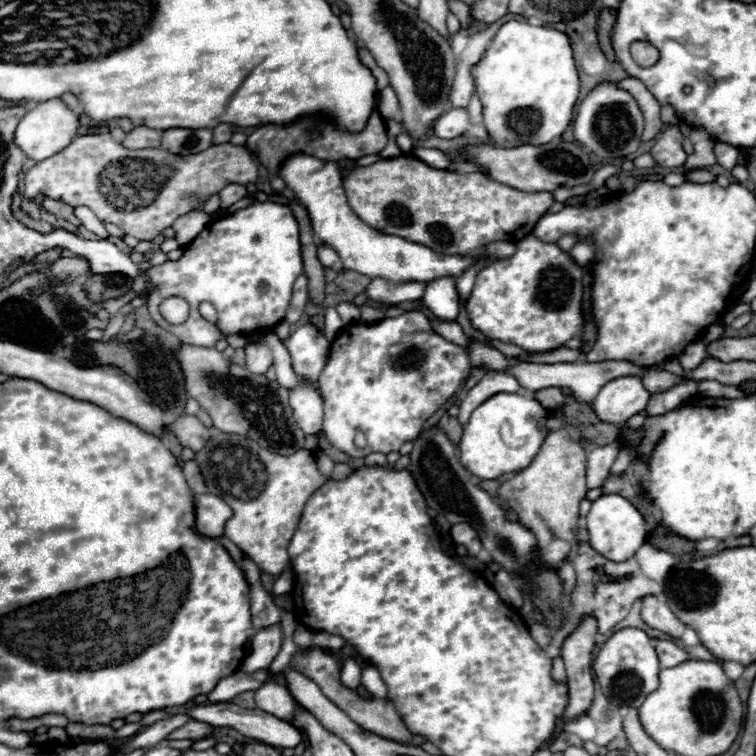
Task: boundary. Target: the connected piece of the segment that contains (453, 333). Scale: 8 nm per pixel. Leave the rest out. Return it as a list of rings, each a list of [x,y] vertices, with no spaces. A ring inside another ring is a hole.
[[[433,322],[433,328],[437,332],[441,332],[441,336],[445,336],[449,342],[461,346],[463,350],[469,350],[469,336],[461,330],[461,326],[457,322]]]

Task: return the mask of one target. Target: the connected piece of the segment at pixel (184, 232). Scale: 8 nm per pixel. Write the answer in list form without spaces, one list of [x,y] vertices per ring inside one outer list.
[[[193,210],[179,216],[173,222],[173,230],[177,232],[177,242],[181,246],[187,246],[207,226],[207,222],[209,222],[209,216],[203,210]]]

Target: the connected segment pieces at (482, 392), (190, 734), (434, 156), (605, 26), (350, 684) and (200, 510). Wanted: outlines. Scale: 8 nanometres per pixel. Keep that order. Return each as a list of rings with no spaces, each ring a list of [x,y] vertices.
[[[489,370],[479,384],[475,384],[465,400],[461,402],[461,410],[459,410],[459,420],[461,424],[465,424],[471,416],[471,412],[483,404],[487,398],[499,394],[499,392],[519,392],[519,382],[513,374],[507,374],[507,372],[497,372],[497,370]]]
[[[189,720],[185,726],[177,728],[175,732],[171,732],[167,736],[167,740],[173,740],[173,738],[189,738],[189,740],[201,740],[203,736],[211,734],[213,728],[209,728],[209,724],[197,724],[195,720]]]
[[[421,148],[421,150],[413,150],[413,156],[423,160],[425,164],[429,164],[431,168],[447,168],[451,164],[451,160],[439,150],[425,150],[425,148]]]
[[[603,10],[599,16],[599,24],[597,24],[597,34],[601,36],[601,50],[605,52],[605,56],[613,62],[615,60],[615,52],[611,46],[611,32],[617,20],[617,12],[615,10]]]
[[[347,658],[343,662],[343,674],[341,674],[341,682],[347,688],[357,688],[361,680],[361,664],[355,658]]]
[[[195,494],[195,526],[197,532],[207,538],[217,538],[223,534],[225,520],[233,514],[231,508],[213,494]]]

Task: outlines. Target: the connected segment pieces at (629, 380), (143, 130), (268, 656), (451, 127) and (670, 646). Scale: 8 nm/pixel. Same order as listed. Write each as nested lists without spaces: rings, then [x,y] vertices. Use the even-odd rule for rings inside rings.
[[[623,376],[607,382],[597,398],[593,400],[593,410],[599,420],[609,424],[623,424],[633,414],[645,410],[649,392],[641,384],[639,376]]]
[[[137,126],[133,128],[123,144],[125,148],[131,148],[131,150],[139,150],[139,148],[159,148],[159,142],[161,142],[161,132],[153,130],[153,128],[147,128],[147,126]]]
[[[273,624],[273,626],[257,630],[251,638],[251,654],[243,660],[241,670],[257,672],[257,670],[269,668],[269,664],[273,662],[273,658],[277,656],[281,648],[281,640],[283,640],[281,624]]]
[[[453,108],[445,112],[433,126],[435,136],[439,138],[457,138],[465,134],[469,128],[469,116],[465,108]]]
[[[653,640],[653,646],[659,656],[661,668],[677,666],[689,658],[689,654],[681,646],[677,646],[673,640]]]

